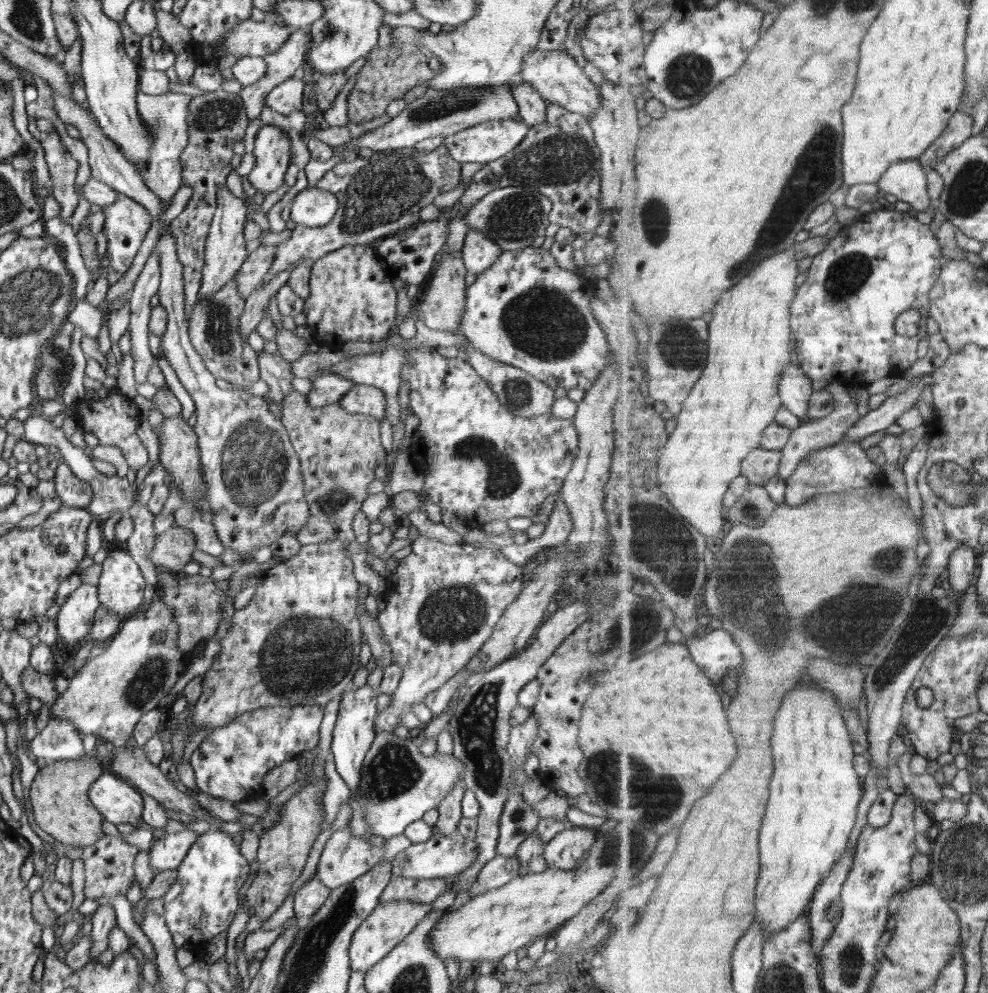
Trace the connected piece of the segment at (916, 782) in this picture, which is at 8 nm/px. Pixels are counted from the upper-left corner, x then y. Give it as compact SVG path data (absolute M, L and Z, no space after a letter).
M907 751L898 761L898 767L903 773L905 785L921 798L922 801L931 801L935 805L942 803L944 799L948 799L946 792L942 792L942 784L938 782L938 778L934 776L934 770L925 774L914 773L913 761L915 760L915 754Z

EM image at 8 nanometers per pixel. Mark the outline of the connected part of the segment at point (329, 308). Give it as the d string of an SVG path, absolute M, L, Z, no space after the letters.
M349 244L330 252L313 262L309 281L310 297L304 299L302 314L306 316L306 325L318 341L333 344L334 349L349 341L374 343L384 341L391 333L396 323L397 293L394 288L394 277L384 269L382 262L377 258L375 244Z

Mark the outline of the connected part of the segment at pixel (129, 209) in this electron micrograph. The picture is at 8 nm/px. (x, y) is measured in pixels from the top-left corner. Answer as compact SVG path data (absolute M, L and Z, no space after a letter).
M118 193L114 204L104 206L102 211L106 215L102 231L108 239L112 272L125 273L134 262L153 218L140 202L122 193Z

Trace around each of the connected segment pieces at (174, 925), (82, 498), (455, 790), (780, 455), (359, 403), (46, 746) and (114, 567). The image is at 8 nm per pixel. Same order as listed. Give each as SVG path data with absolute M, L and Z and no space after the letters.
M212 828L198 836L198 842L186 853L177 868L174 884L166 890L164 913L166 926L176 948L192 952L205 967L202 956L210 940L228 929L239 908L238 892L249 875L249 862L242 856L232 836Z
M61 459L54 477L57 495L63 503L72 507L87 507L91 502L91 486L80 480Z
M458 779L456 785L452 787L452 791L448 793L448 797L438 806L438 822L434 830L440 835L450 836L457 832L460 818L462 818L462 798L466 792L465 782L463 779Z
M764 447L757 448L744 461L743 474L752 483L766 485L774 477L780 475L784 456L783 450L770 450Z
M354 385L340 400L344 410L366 414L381 422L385 419L387 398L379 388L370 385Z
M56 717L50 719L45 728L40 730L34 739L29 743L29 749L37 759L44 758L48 763L60 762L64 760L78 760L82 755L86 754L82 746L83 735L77 731L70 721L62 720Z
M126 549L108 551L99 578L99 601L123 620L142 607L145 578Z

